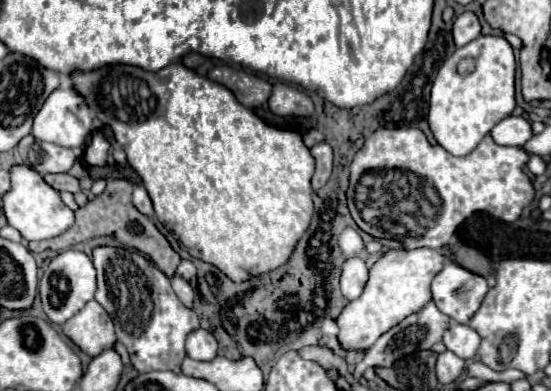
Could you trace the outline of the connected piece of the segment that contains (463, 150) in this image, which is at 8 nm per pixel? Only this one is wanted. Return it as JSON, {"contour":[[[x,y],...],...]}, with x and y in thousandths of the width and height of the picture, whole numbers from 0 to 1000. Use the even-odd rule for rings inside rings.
{"contour":[[[869,92],[840,123],[829,123],[822,143],[815,143],[797,179],[797,194],[786,210],[782,230],[782,271],[779,271],[779,322],[793,353],[793,363],[819,389],[822,399],[851,394],[873,358],[891,338],[891,327],[913,302],[927,297],[935,276],[935,143],[927,113],[913,92]],[[851,148],[855,179],[848,189],[833,184],[833,159]]]}

